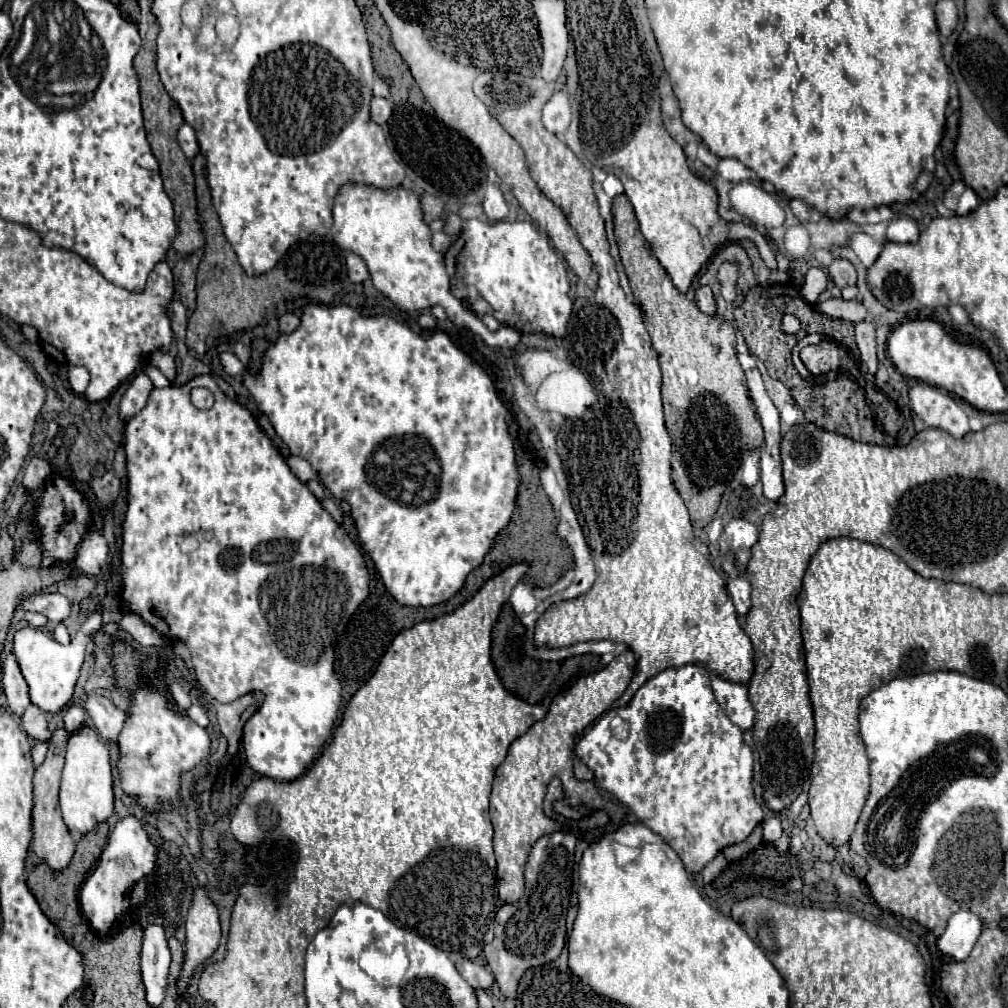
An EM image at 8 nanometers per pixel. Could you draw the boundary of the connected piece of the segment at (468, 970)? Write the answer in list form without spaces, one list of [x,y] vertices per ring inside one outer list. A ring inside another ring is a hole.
[[[467,960],[465,964],[459,964],[459,972],[461,976],[475,988],[483,988],[489,990],[493,984],[493,974],[489,972],[489,968],[481,962],[471,962]]]

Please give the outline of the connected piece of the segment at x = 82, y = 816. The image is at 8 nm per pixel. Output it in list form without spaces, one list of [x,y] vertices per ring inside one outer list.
[[[83,726],[79,732],[73,732],[65,752],[65,768],[61,778],[61,812],[63,820],[71,830],[81,834],[93,830],[99,822],[105,822],[115,808],[113,798],[113,776],[107,746],[97,738],[91,726]]]

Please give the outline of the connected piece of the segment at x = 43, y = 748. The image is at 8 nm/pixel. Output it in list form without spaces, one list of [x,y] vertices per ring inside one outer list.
[[[37,742],[37,744],[33,744],[33,748],[31,748],[31,758],[33,758],[33,764],[35,764],[35,766],[41,766],[41,764],[43,764],[45,754],[47,754],[47,742]]]

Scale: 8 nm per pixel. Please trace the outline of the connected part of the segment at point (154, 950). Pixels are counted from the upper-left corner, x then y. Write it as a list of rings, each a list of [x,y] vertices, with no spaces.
[[[149,922],[143,928],[143,948],[141,948],[141,974],[147,988],[149,1006],[159,1006],[165,998],[167,972],[171,964],[171,954],[165,938],[165,928],[161,924]]]

